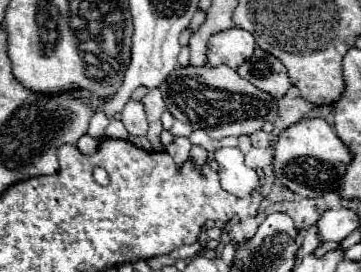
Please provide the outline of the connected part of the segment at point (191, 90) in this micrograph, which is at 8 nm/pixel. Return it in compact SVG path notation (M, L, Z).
M227 65L177 67L159 89L167 103L167 111L175 119L191 125L193 129L207 131L213 139L253 135L267 121L273 123L277 119L277 101Z

